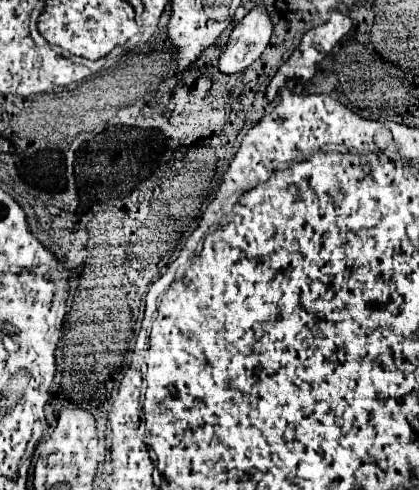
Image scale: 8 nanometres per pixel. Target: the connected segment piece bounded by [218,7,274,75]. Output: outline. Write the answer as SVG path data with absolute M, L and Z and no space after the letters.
M254 7L230 33L226 47L222 49L218 69L224 75L240 73L248 69L268 47L272 35L272 19L262 7Z

